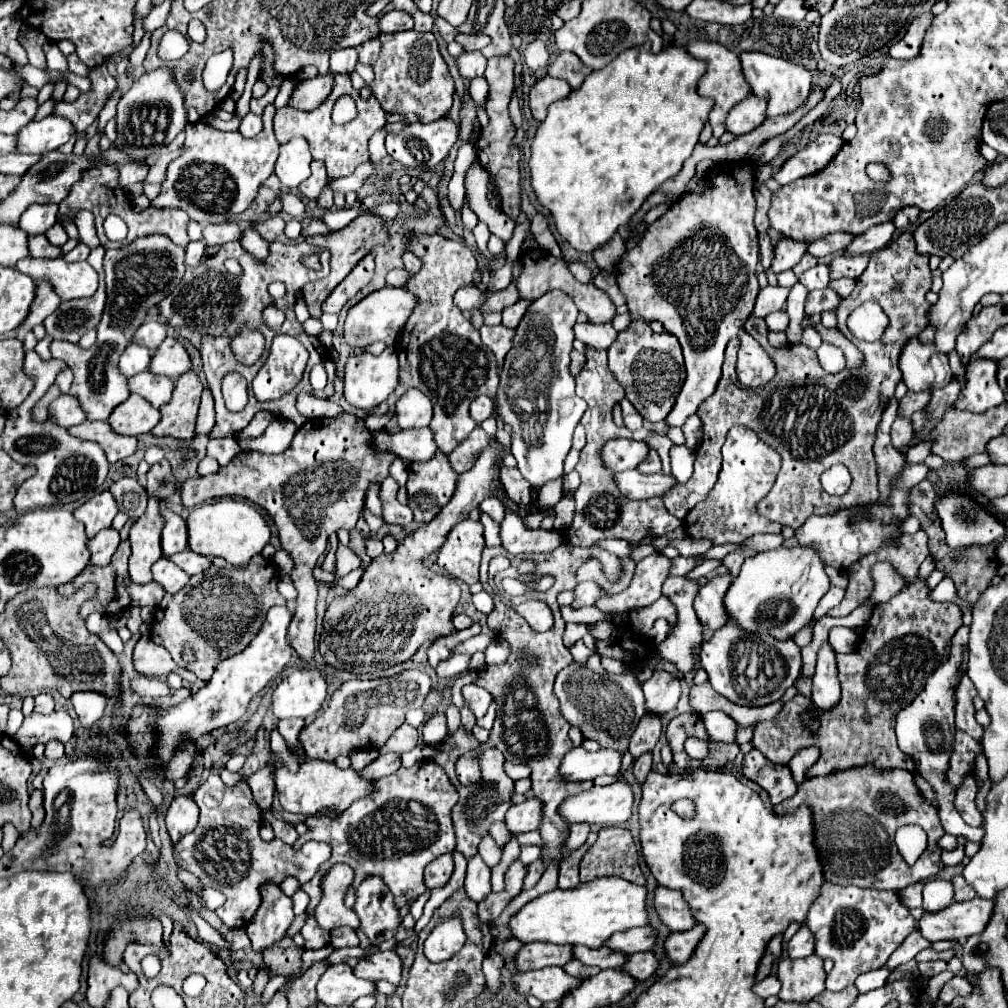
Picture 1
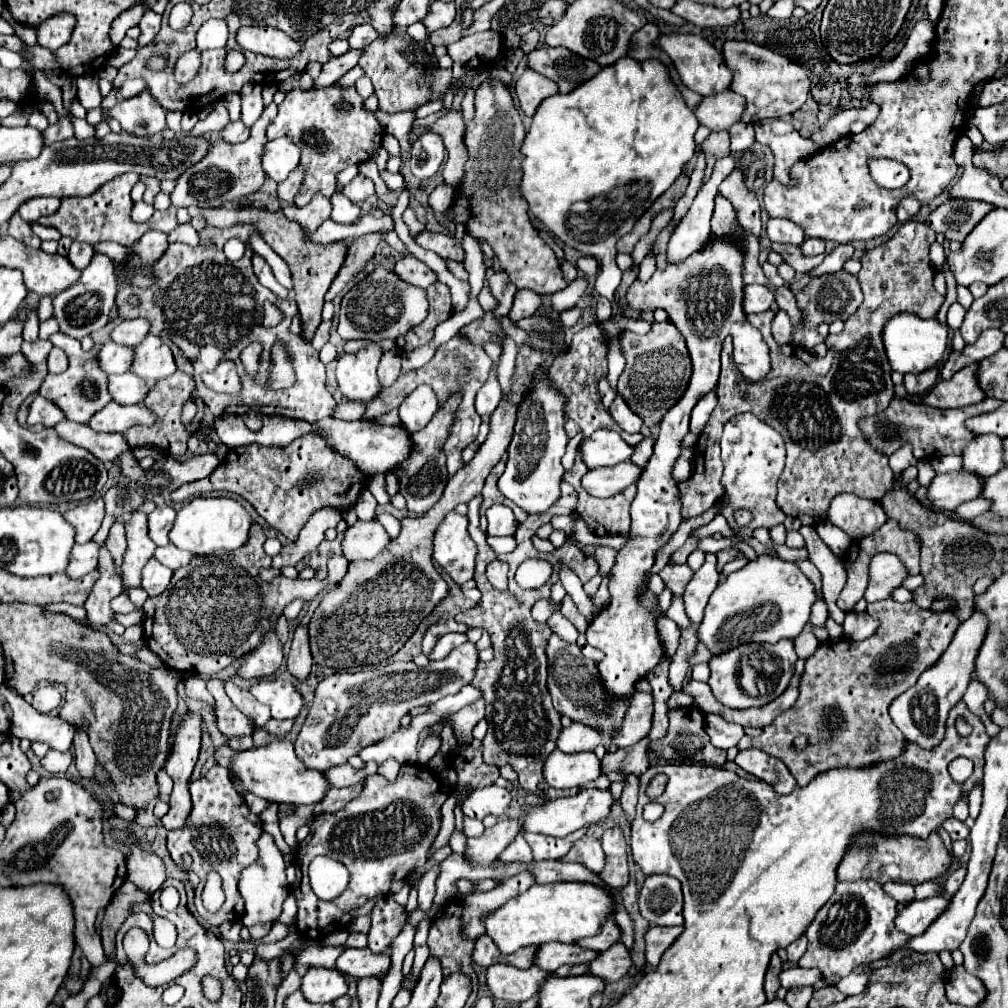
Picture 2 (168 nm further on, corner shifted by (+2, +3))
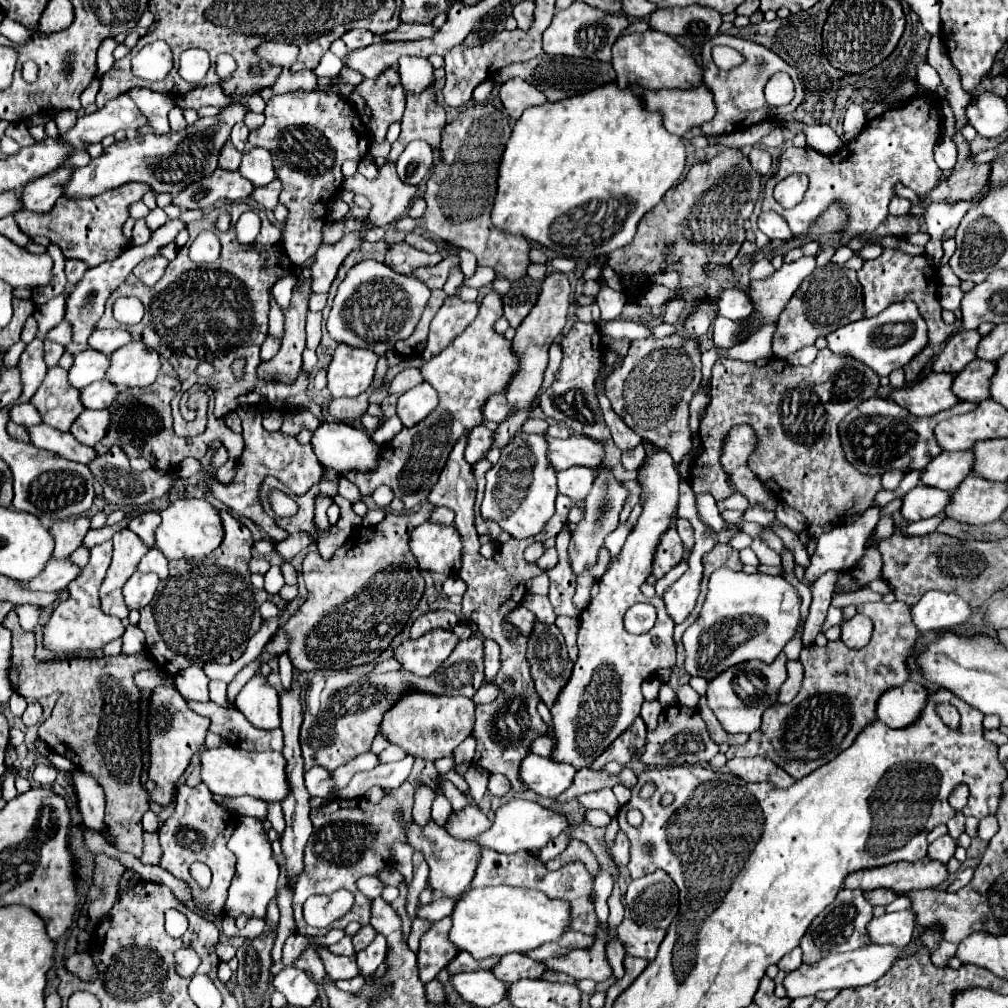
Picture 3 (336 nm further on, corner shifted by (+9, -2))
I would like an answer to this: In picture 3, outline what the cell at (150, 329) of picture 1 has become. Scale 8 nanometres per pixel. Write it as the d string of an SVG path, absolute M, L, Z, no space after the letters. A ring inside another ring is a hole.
M96 329L94 335L90 335L90 339L88 339L88 347L94 351L100 351L104 355L110 355L130 341L132 341L132 337L124 329Z

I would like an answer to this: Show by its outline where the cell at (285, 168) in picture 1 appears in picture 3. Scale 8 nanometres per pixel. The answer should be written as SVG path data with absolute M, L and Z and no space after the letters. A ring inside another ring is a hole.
M252 147L250 151L246 151L242 155L240 167L238 167L240 175L246 177L254 187L264 187L268 185L272 179L276 179L276 173L272 169L272 157L266 149L262 147Z

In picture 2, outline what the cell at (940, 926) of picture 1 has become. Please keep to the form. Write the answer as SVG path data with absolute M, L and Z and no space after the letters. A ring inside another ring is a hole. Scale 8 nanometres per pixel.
M935 896L935 898L927 898L927 900L913 900L895 918L897 928L903 930L909 936L923 934L929 928L929 922L933 922L933 918L937 918L937 914L941 914L941 910L945 910L945 906L949 906L947 896Z

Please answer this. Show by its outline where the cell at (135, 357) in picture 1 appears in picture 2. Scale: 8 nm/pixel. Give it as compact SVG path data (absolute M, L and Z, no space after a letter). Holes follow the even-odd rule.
M107 342L99 352L99 364L107 374L123 374L133 364L133 350L127 346L117 346L115 342Z

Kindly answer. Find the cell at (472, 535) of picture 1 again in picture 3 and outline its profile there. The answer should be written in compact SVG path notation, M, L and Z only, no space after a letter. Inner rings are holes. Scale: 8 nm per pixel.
M418 525L410 535L410 551L420 569L444 575L456 575L460 571L462 543L454 525Z

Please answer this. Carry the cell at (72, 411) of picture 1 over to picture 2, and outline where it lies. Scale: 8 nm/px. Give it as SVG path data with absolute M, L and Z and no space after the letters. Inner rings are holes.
M37 396L31 406L29 406L29 424L37 424L41 422L47 428L53 428L57 422L61 422L65 418L65 414L61 414L61 408L55 402L49 402L41 396Z

